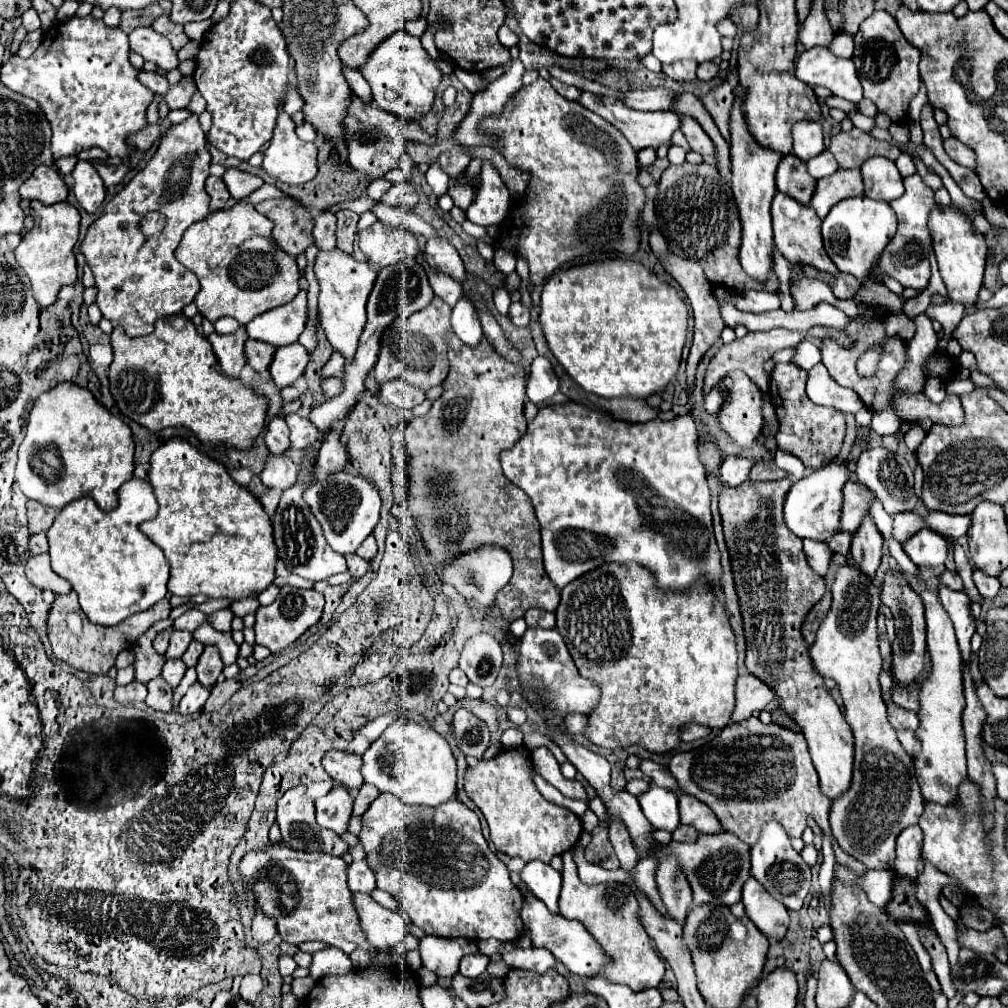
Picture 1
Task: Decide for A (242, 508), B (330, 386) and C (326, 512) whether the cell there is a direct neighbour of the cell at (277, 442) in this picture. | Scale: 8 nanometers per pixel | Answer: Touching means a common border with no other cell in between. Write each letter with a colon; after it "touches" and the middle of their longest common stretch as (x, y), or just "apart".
A: apart
B: apart
C: apart

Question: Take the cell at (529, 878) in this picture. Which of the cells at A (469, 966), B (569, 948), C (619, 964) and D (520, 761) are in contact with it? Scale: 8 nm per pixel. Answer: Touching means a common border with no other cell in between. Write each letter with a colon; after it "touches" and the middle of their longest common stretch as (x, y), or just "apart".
A: apart
B: touches (543, 903)
C: touches (559, 893)
D: touches (538, 860)

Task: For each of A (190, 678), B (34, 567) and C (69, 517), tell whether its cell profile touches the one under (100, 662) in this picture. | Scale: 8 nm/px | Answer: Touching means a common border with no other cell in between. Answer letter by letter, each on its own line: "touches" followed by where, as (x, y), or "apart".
A: apart
B: touches (65, 593)
C: touches (114, 624)

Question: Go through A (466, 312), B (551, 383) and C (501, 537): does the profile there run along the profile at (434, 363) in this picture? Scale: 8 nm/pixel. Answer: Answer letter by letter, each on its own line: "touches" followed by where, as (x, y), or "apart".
A: touches (450, 321)
B: apart
C: touches (447, 356)

